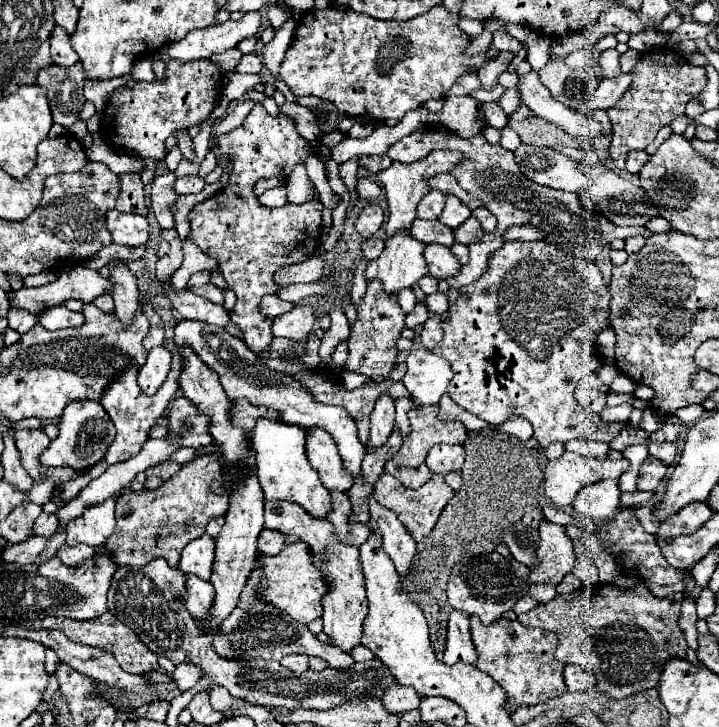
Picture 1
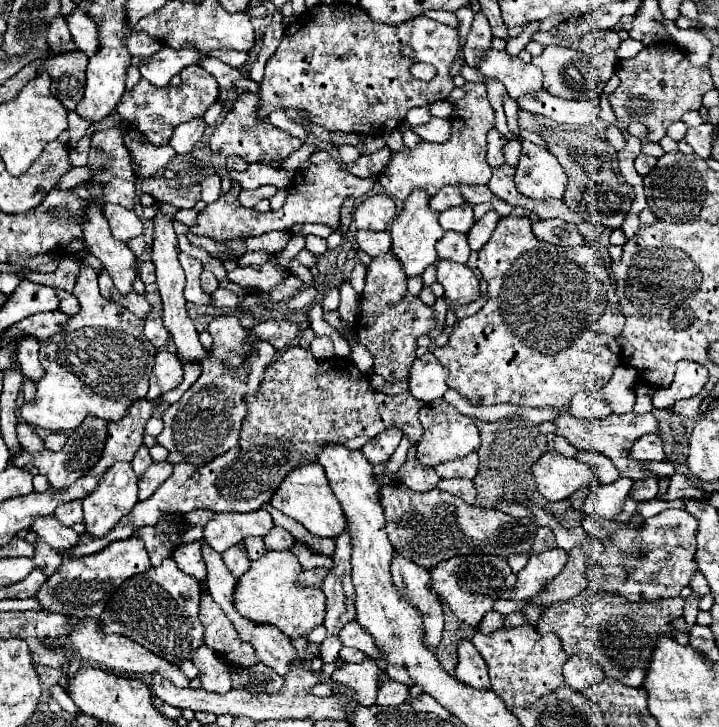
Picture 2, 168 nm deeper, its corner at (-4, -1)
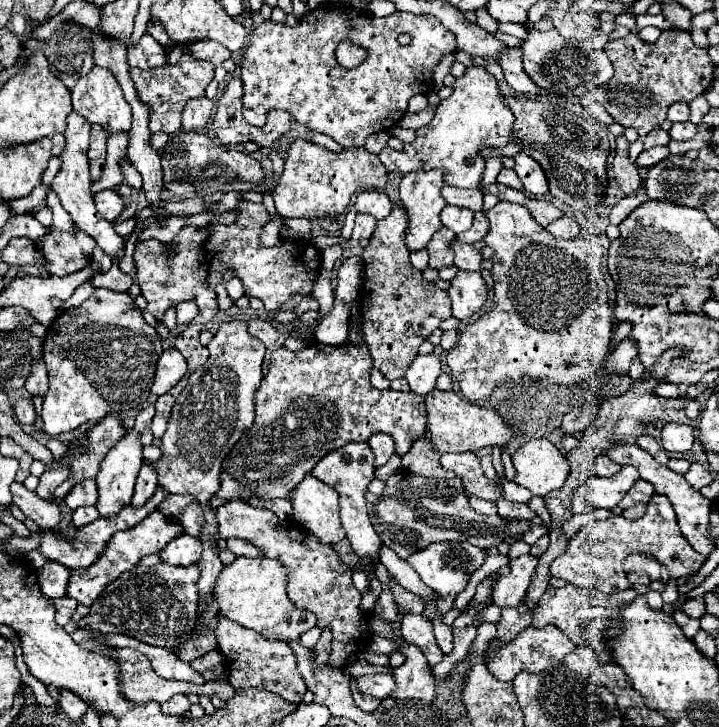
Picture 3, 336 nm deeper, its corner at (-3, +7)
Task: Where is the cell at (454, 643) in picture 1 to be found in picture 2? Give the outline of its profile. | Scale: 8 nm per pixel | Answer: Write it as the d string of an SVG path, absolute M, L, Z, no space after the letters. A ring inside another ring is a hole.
M460 638L458 642L458 664L456 664L454 676L460 682L470 684L474 688L490 688L488 668L484 664L484 658L470 642L470 638Z

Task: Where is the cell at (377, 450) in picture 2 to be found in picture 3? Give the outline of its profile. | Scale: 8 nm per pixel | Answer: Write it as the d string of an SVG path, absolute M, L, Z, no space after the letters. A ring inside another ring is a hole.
M375 434L367 444L375 454L375 466L383 466L395 454L395 442L387 434Z

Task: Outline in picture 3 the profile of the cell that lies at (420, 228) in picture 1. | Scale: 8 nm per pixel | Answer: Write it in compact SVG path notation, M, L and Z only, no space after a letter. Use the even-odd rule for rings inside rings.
M453 242L451 248L455 250L455 266L459 270L467 270L467 272L479 272L483 266L483 254L473 248L473 246L467 246L467 244L461 244L461 242Z

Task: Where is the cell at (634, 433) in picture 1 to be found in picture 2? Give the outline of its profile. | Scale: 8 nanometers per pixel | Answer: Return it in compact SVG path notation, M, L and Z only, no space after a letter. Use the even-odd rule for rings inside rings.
M646 434L632 446L632 460L666 460L658 434Z

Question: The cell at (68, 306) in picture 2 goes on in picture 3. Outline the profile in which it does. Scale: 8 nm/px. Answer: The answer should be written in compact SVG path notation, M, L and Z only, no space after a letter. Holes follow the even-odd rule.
M11 238L11 242L1 250L1 260L11 266L43 268L43 256L29 238Z

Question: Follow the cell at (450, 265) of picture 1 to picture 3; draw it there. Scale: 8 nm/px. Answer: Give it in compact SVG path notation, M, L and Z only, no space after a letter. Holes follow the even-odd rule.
M461 270L451 280L449 296L453 302L453 316L457 320L467 320L485 306L485 302L489 298L489 290L479 272Z

